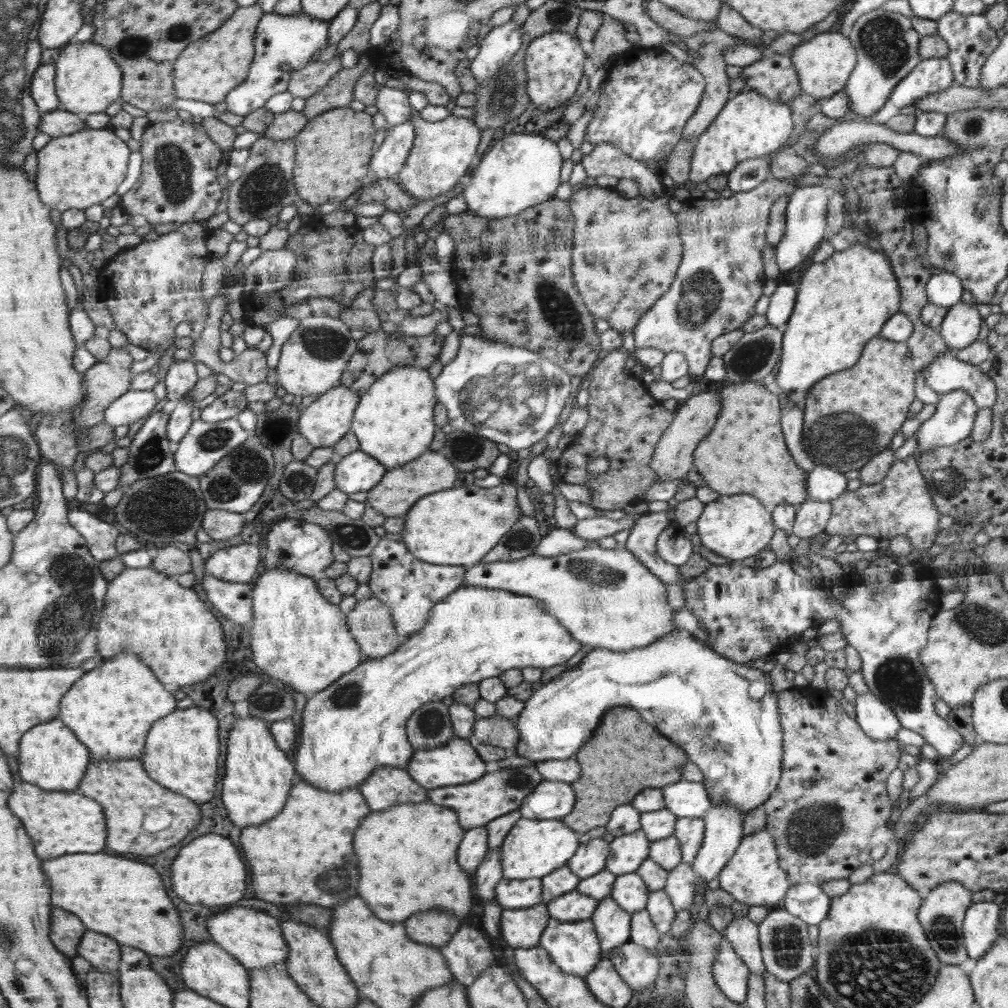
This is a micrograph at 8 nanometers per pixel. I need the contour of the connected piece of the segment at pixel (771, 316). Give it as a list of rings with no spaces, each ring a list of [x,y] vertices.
[[[798,282],[779,284],[769,296],[770,302],[765,314],[772,327],[783,329],[797,302]]]

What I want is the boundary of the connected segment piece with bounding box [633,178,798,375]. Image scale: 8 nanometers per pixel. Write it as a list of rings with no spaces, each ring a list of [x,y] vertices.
[[[768,178],[766,181],[762,182],[762,184],[756,186],[756,188],[746,192],[732,193],[729,198],[720,197],[719,199],[711,200],[694,196],[692,199],[683,201],[684,205],[677,214],[677,218],[680,220],[681,224],[681,238],[685,242],[685,254],[680,264],[680,270],[677,272],[678,276],[674,277],[672,284],[669,286],[668,292],[653,305],[653,308],[650,308],[649,312],[646,312],[645,316],[642,316],[640,321],[638,321],[636,329],[633,330],[635,349],[655,348],[662,350],[665,354],[670,352],[682,352],[689,365],[689,375],[705,374],[705,371],[709,367],[709,363],[714,358],[712,349],[713,342],[717,341],[717,339],[724,334],[741,329],[750,318],[756,315],[756,308],[754,308],[752,304],[756,304],[758,298],[762,296],[762,286],[764,286],[766,282],[766,276],[764,276],[764,270],[762,270],[762,248],[764,248],[764,234],[768,234],[772,206],[777,204],[782,196],[786,196],[786,193],[790,196],[790,194],[794,192],[796,186],[798,186],[797,178],[782,180]]]

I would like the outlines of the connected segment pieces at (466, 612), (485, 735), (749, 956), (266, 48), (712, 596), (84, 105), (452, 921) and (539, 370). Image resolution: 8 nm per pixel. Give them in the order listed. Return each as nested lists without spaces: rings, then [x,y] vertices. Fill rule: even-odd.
[[[464,586],[449,594],[433,607],[425,628],[406,639],[392,654],[378,659],[369,658],[353,672],[346,673],[340,680],[307,700],[302,714],[300,746],[294,756],[299,778],[320,789],[340,793],[346,789],[359,788],[384,765],[407,768],[416,751],[406,737],[405,723],[420,706],[442,701],[462,686],[499,677],[506,670],[529,667],[550,669],[566,663],[584,645],[540,604],[530,596],[476,586]]]
[[[497,714],[490,718],[477,719],[470,740],[474,744],[499,746],[511,756],[521,742],[521,734],[518,733],[515,718],[504,718]]]
[[[748,917],[733,918],[722,935],[729,940],[732,949],[738,953],[750,973],[764,974],[766,968],[761,956],[759,925]]]
[[[270,12],[264,13],[261,19],[262,30],[258,30],[258,58],[253,58],[248,79],[225,100],[228,111],[242,116],[254,112],[256,108],[262,108],[270,96],[289,88],[292,73],[305,68],[312,54],[320,52],[326,44],[326,32],[329,32],[330,26],[328,22],[320,22],[304,12],[296,16],[282,16]]]
[[[777,560],[763,569],[744,566],[741,561],[730,561],[724,565],[711,565],[702,574],[684,583],[685,608],[694,614],[702,626],[706,626],[710,646],[713,646],[718,654],[749,666],[760,658],[788,651],[808,628],[818,628],[818,624],[838,620],[841,624],[839,631],[845,636],[848,645],[853,646],[860,655],[862,660],[860,672],[866,681],[866,689],[877,695],[897,713],[902,727],[921,734],[925,742],[938,751],[939,756],[948,758],[965,740],[959,731],[936,713],[934,702],[938,699],[937,688],[919,658],[920,650],[927,643],[930,620],[938,612],[942,597],[941,590],[937,586],[939,568],[934,569],[936,571],[934,579],[919,579],[914,564],[902,565],[899,567],[897,580],[883,592],[874,591],[860,581],[854,589],[846,587],[840,596],[834,596],[831,591],[824,592],[824,588],[820,586],[812,588],[808,577],[796,574],[788,564],[788,560]]]
[[[93,40],[68,44],[59,55],[57,66],[57,91],[62,110],[70,110],[81,116],[105,112],[118,99],[123,98],[125,71],[113,57],[110,49]]]
[[[426,910],[422,914],[414,914],[414,918],[403,925],[410,939],[439,949],[449,942],[463,924],[446,910]]]
[[[462,335],[458,355],[438,376],[438,401],[447,409],[449,424],[453,429],[473,433],[482,432],[487,439],[506,444],[511,450],[530,448],[534,442],[544,440],[548,432],[558,424],[558,418],[566,406],[572,391],[571,375],[556,363],[524,347],[489,342],[482,336]]]

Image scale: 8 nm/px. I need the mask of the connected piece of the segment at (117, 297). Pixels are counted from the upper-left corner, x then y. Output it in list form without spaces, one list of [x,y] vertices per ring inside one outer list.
[[[189,222],[179,226],[175,231],[159,236],[156,240],[143,241],[138,246],[123,250],[106,263],[106,282],[110,284],[110,297],[106,300],[112,312],[117,329],[128,334],[129,343],[140,346],[150,353],[165,353],[172,349],[177,340],[176,328],[182,322],[191,320],[206,321],[211,312],[211,304],[204,297],[204,274],[208,264],[216,258],[210,250],[209,240],[213,236],[206,222]]]

